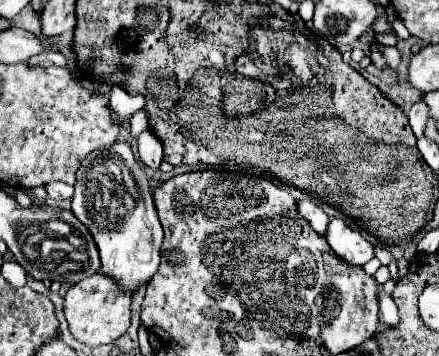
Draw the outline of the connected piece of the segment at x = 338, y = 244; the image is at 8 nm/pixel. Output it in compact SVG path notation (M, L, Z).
M329 217L325 239L329 247L349 263L365 265L369 259L373 259L373 245L339 217Z

